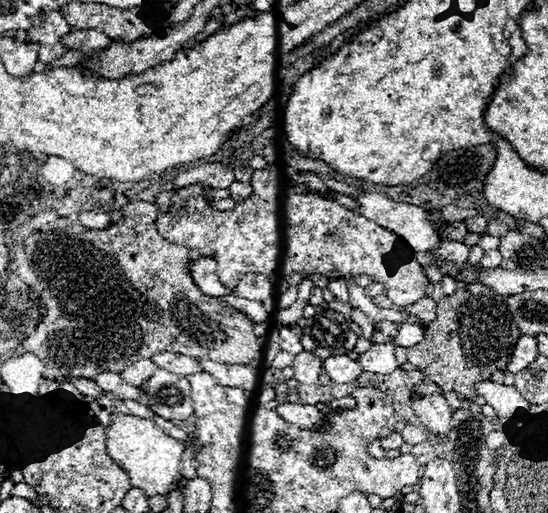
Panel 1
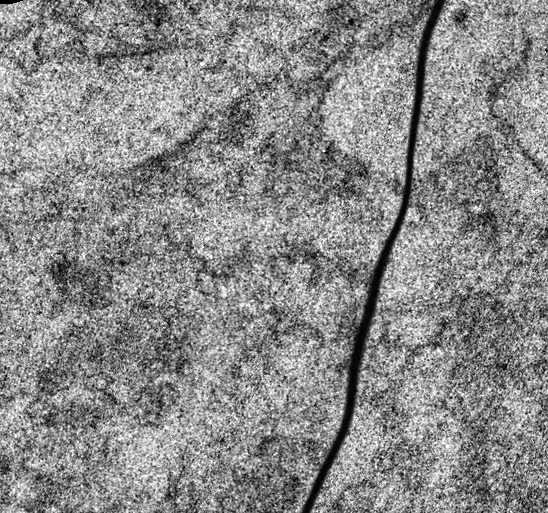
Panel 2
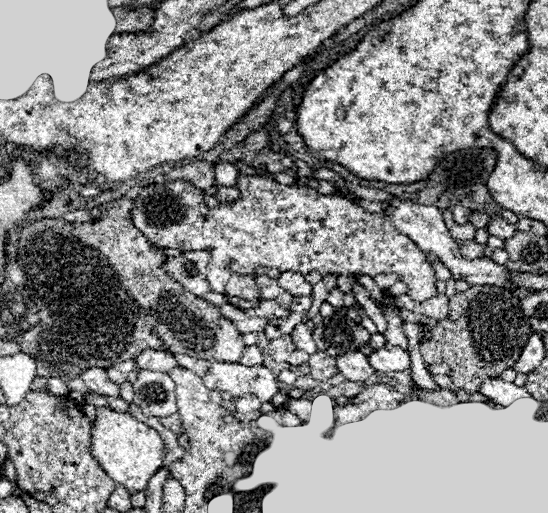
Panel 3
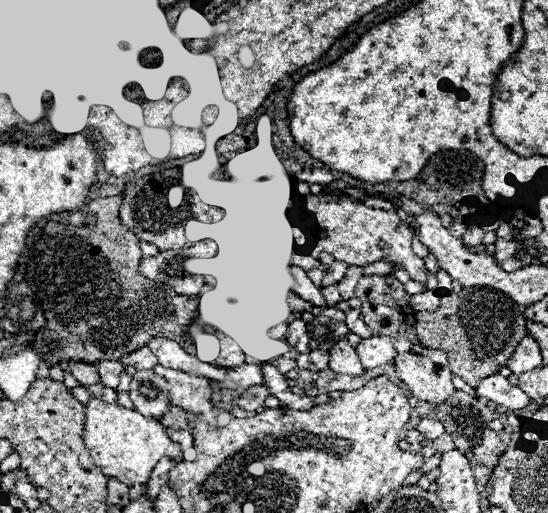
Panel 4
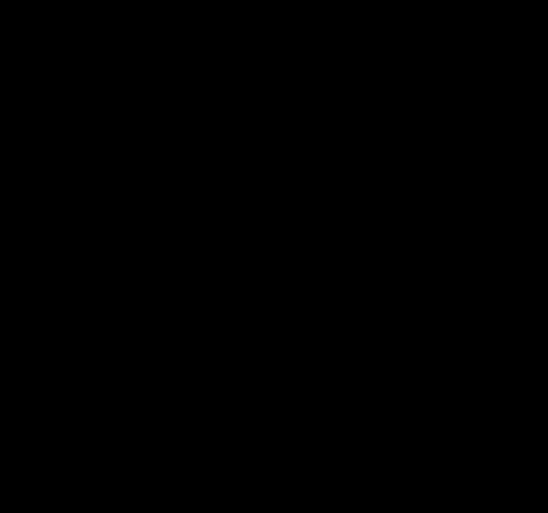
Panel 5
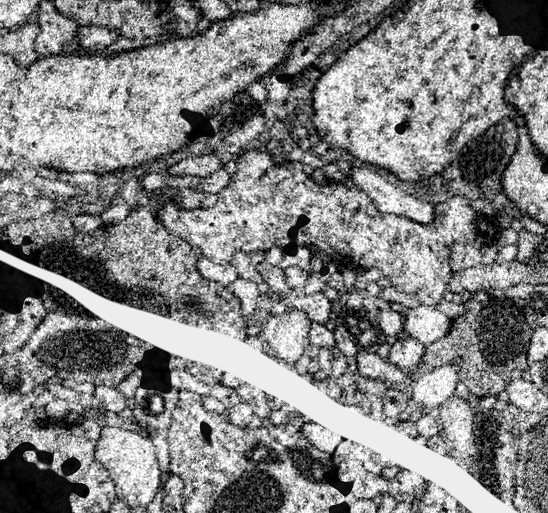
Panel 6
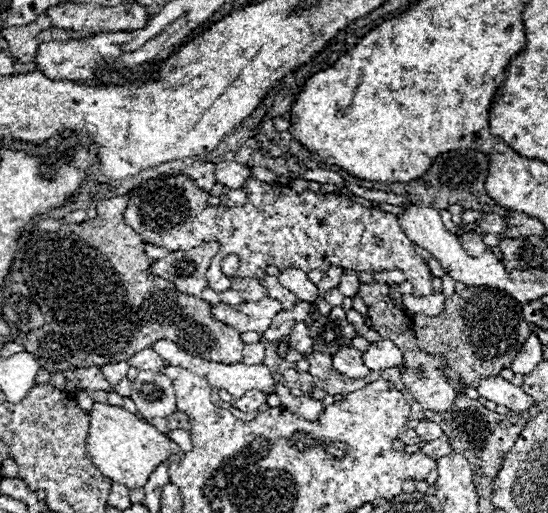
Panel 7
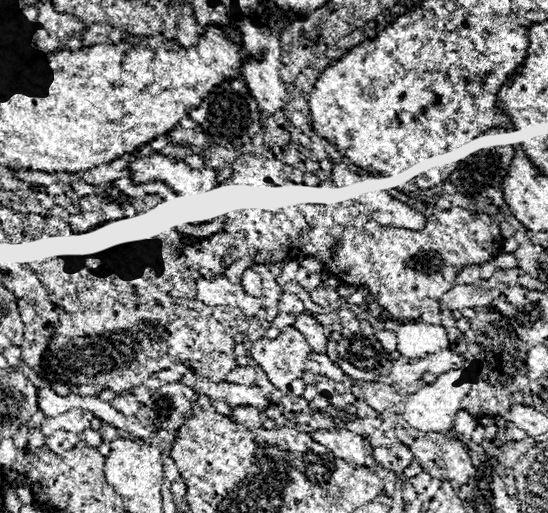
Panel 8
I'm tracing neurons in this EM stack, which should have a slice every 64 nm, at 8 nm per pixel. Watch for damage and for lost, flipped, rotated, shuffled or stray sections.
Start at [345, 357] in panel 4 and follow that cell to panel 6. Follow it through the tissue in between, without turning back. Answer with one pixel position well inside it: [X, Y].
[370, 365]

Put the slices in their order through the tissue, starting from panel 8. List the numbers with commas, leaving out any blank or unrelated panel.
8, 2, 6, 1, 3, 7, 4

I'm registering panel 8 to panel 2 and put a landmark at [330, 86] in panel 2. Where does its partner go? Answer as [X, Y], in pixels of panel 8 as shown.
[317, 76]

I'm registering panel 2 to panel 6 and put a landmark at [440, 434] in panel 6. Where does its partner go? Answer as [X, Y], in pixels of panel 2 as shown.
[427, 443]

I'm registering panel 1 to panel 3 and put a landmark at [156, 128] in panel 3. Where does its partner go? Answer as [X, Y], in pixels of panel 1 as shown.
[169, 128]

